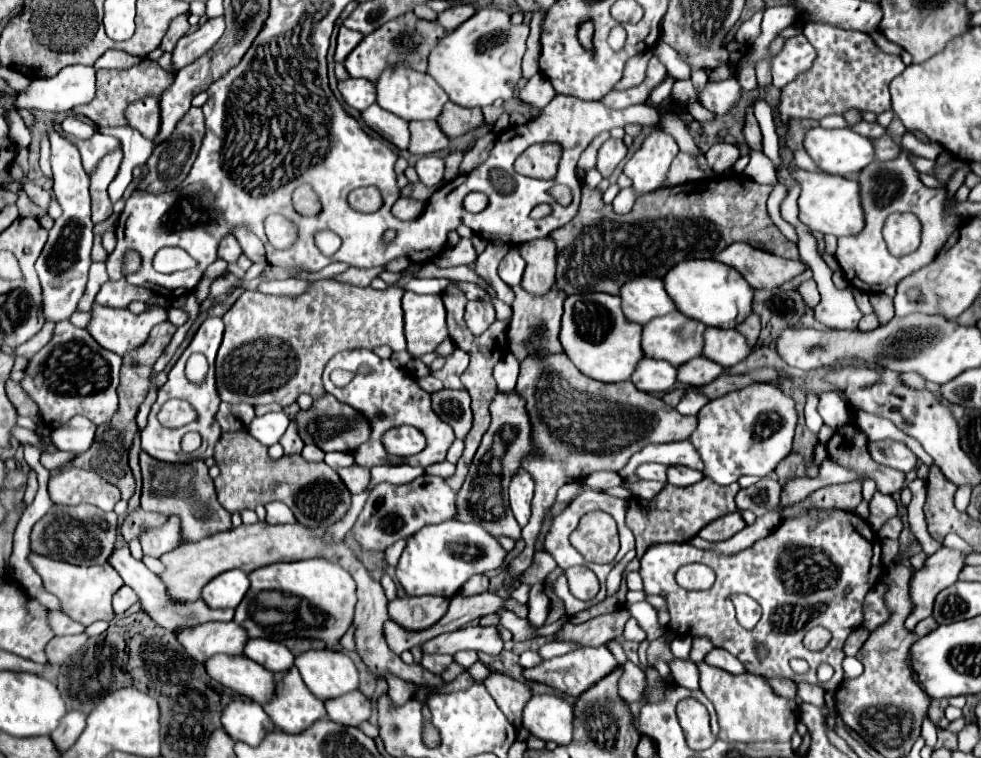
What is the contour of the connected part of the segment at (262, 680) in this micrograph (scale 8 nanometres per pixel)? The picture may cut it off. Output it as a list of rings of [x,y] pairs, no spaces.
[[[217,654],[203,666],[213,680],[259,704],[265,704],[273,696],[273,674],[245,656]]]

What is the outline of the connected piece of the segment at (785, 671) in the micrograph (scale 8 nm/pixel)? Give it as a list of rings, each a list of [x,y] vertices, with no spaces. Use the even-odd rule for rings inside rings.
[[[833,508],[829,512],[815,510],[789,520],[783,520],[777,530],[757,540],[741,554],[713,554],[713,550],[699,550],[683,544],[655,544],[641,558],[643,592],[663,596],[669,610],[669,630],[677,636],[705,636],[717,648],[725,648],[745,666],[747,672],[763,678],[791,678],[795,682],[819,684],[825,690],[837,690],[843,680],[841,662],[845,638],[863,624],[863,598],[873,588],[883,572],[881,540],[871,532],[867,522],[855,512]],[[701,562],[715,570],[717,580],[713,588],[691,592],[679,588],[675,572],[685,566]],[[731,594],[751,596],[763,610],[755,630],[745,630],[737,618]],[[813,626],[823,626],[831,632],[831,642],[821,652],[811,652],[803,646],[803,636]],[[755,644],[769,648],[769,658],[757,658]],[[791,658],[809,662],[809,672],[795,674],[789,668]],[[829,664],[835,674],[827,682],[819,682],[817,668]]]

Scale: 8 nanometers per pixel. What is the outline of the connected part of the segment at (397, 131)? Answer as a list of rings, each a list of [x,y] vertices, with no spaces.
[[[377,104],[365,108],[361,112],[361,118],[365,120],[365,124],[369,128],[373,128],[385,140],[395,144],[399,150],[407,150],[407,146],[409,146],[409,126],[407,126],[407,120],[403,120],[403,118],[391,114],[391,112],[385,112]]]

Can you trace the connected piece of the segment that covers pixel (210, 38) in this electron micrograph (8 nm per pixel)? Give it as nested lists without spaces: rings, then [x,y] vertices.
[[[217,16],[217,18],[209,18],[199,30],[185,34],[177,42],[175,50],[171,52],[173,74],[177,74],[177,70],[187,66],[189,62],[195,62],[199,56],[203,56],[207,50],[211,50],[223,32],[225,32],[223,16]]]

